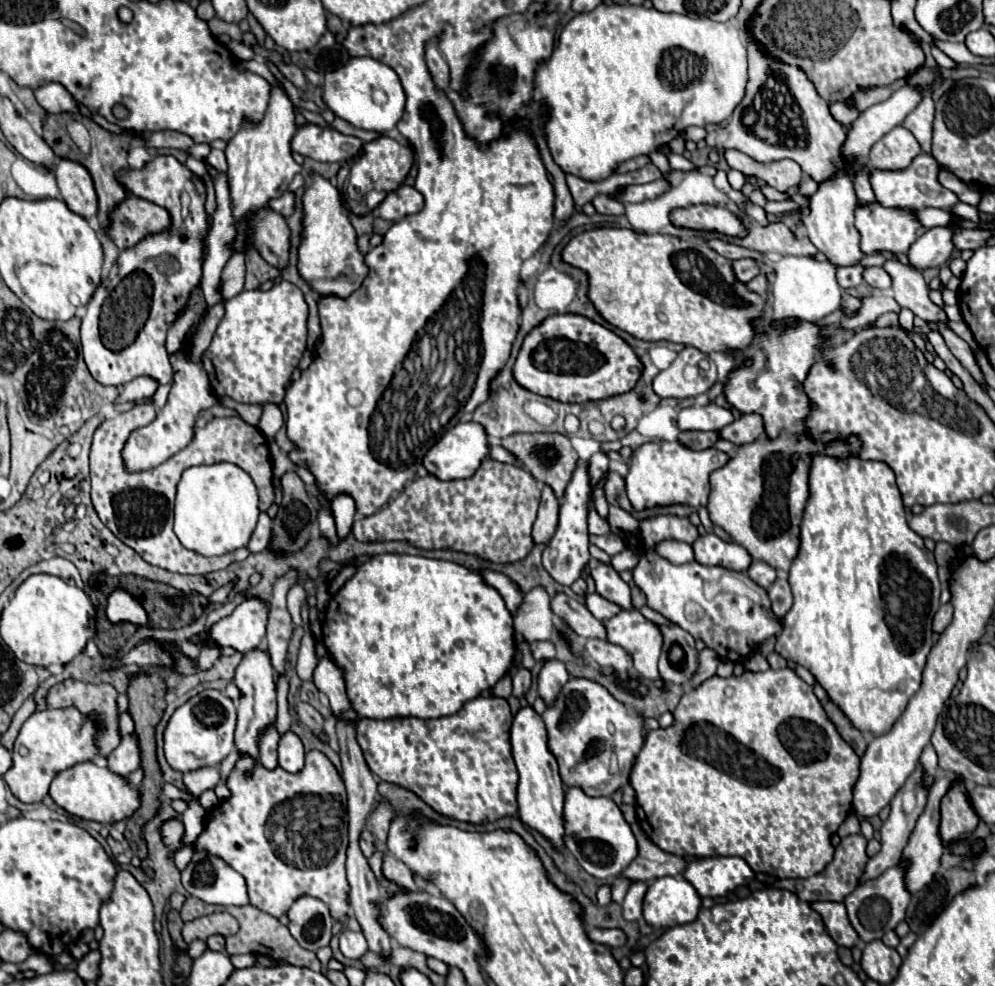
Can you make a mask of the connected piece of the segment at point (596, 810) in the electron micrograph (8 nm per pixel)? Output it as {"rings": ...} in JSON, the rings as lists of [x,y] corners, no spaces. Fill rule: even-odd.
{"rings":[[[580,787],[564,791],[564,847],[574,859],[598,879],[612,879],[620,875],[638,855],[636,837],[626,823],[620,807],[612,797],[590,797]]]}

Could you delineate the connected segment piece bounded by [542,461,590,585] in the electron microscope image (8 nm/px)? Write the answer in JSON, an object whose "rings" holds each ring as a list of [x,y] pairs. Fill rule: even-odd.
{"rings":[[[578,461],[578,469],[572,475],[570,485],[566,487],[566,495],[564,495],[564,503],[560,505],[560,521],[558,521],[558,529],[554,533],[554,537],[550,539],[550,543],[544,547],[542,551],[542,565],[544,569],[550,573],[550,577],[554,581],[558,581],[560,585],[572,585],[584,571],[590,553],[588,553],[588,525],[586,525],[586,515],[588,515],[588,493],[590,493],[590,479],[588,479],[588,463],[586,461]]]}

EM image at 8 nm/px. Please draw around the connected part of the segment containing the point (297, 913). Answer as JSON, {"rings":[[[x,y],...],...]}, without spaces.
{"rings":[[[298,897],[288,911],[288,929],[300,947],[318,951],[330,943],[332,915],[324,901],[316,897]]]}

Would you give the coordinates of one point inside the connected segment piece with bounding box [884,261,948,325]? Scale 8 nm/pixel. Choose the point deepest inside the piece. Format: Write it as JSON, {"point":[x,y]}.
{"point":[910,290]}

